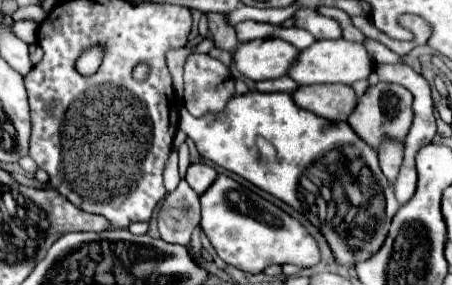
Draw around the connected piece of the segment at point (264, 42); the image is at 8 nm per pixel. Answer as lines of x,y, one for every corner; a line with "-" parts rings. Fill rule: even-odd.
268,37
268,39
254,39
236,47
234,59
238,71
252,79
276,79
288,73
288,69
298,59
298,49
284,39

